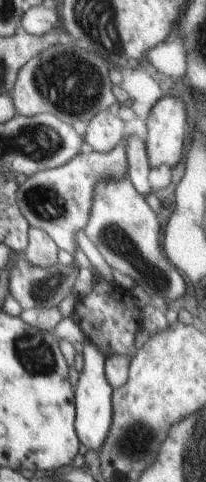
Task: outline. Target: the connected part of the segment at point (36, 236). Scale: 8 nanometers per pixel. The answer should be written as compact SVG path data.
M39 228L28 230L28 246L23 252L27 262L37 268L49 268L58 262L58 247L47 232Z

